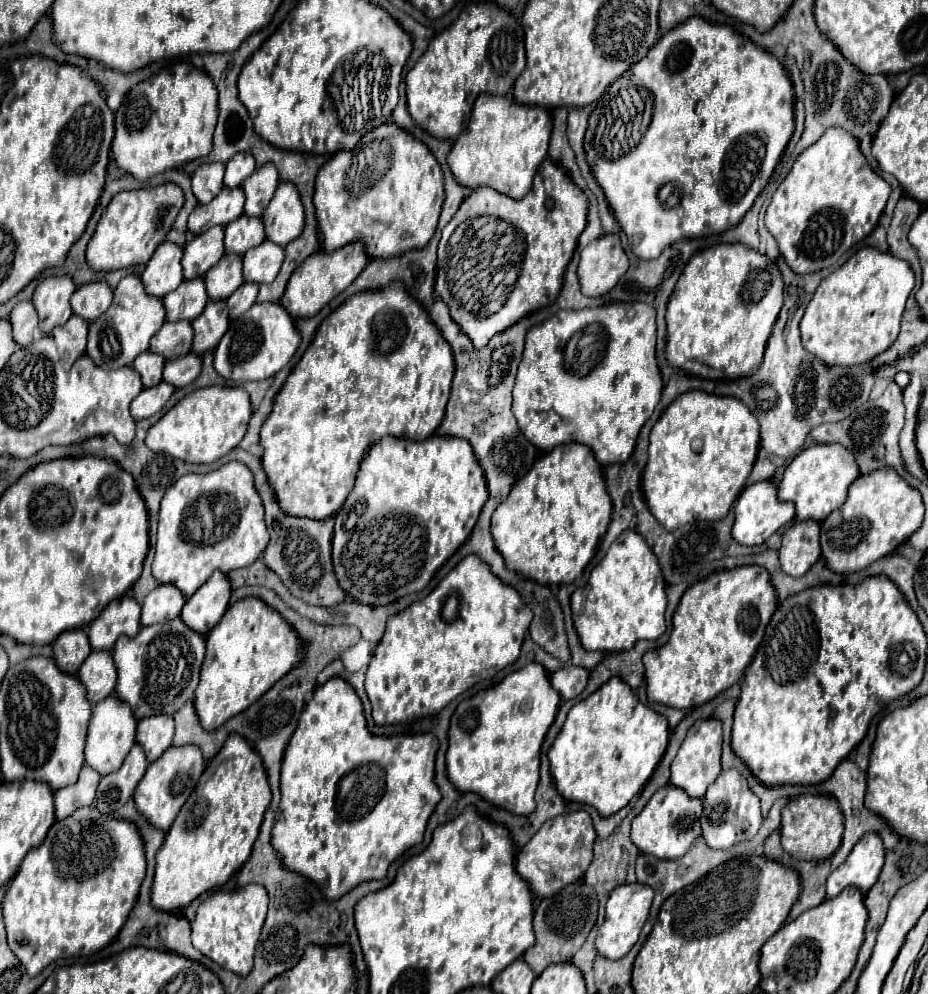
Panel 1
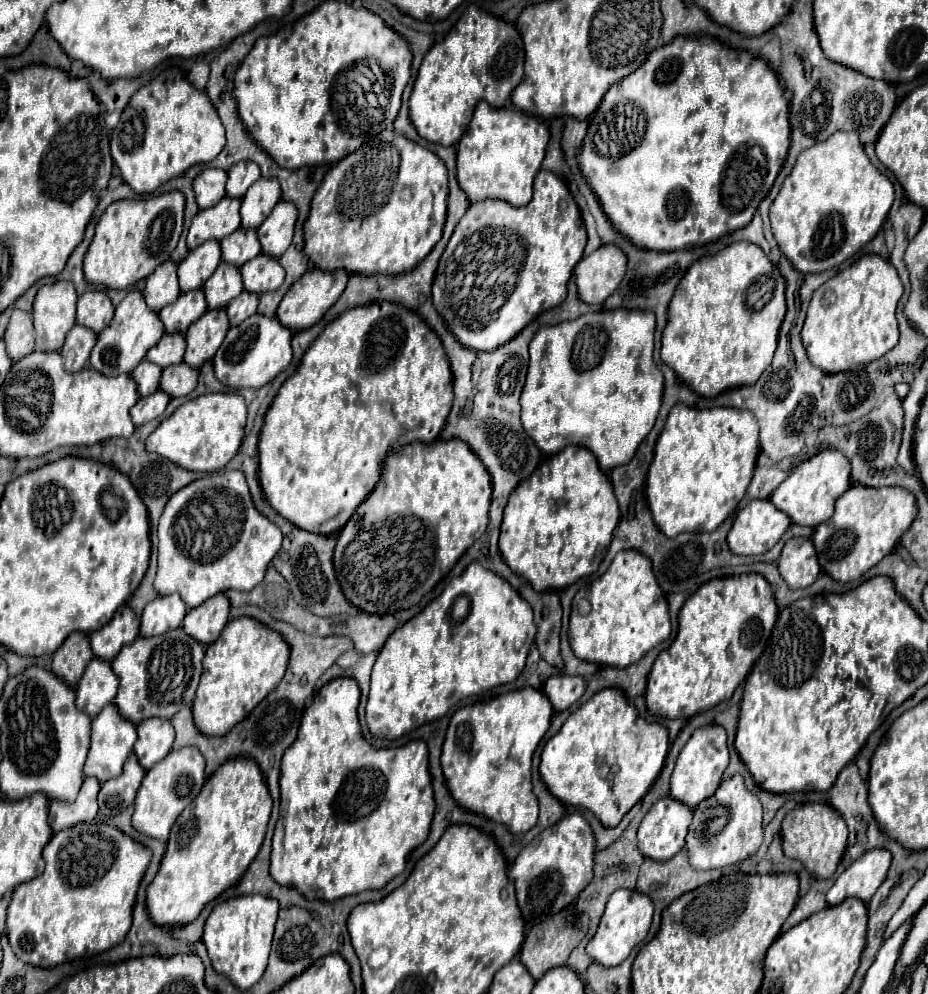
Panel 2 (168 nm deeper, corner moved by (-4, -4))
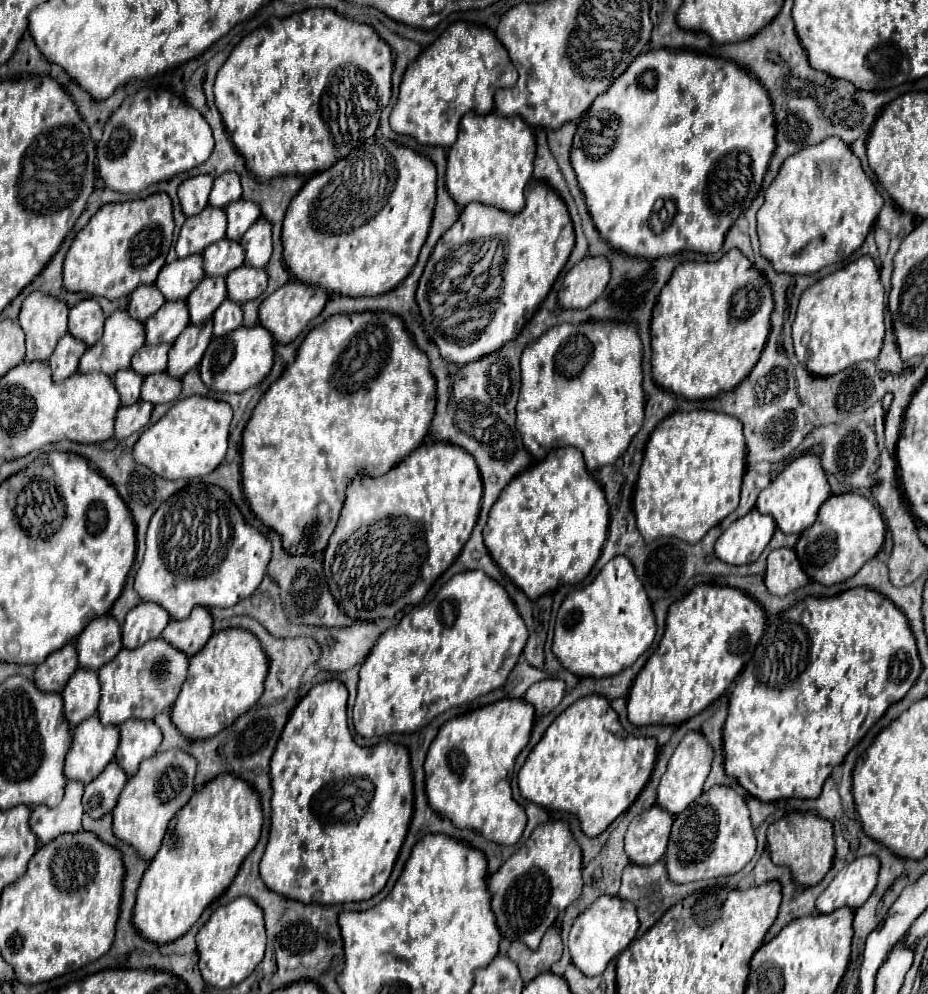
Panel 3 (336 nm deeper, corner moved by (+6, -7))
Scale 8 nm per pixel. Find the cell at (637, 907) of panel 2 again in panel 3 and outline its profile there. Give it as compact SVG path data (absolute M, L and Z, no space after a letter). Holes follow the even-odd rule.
M602 896L594 902L594 906L590 906L588 910L584 910L578 920L574 922L570 936L568 936L568 948L570 948L570 956L572 956L572 964L586 976L598 976L604 972L604 968L608 966L608 962L612 958L618 958L628 944L634 940L636 932L638 932L638 916L634 910L632 902L626 902L618 896Z

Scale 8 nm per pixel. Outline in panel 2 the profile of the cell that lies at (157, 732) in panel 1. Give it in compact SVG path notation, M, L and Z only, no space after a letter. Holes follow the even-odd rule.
M146 719L136 725L138 739L134 743L134 755L138 763L148 771L154 763L164 759L174 743L174 727L164 719Z

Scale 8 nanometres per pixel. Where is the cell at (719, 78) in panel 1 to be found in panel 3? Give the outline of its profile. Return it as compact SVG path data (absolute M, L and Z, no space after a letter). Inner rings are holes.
M650 50L646 54L640 54L622 76L614 80L614 84L590 106L590 114L614 114L618 118L618 138L614 138L614 150L606 154L606 158L598 158L598 162L590 162L586 154L582 154L582 146L572 146L570 150L570 162L578 178L578 186L584 194L588 212L602 234L602 240L606 240L612 248L636 256L636 258L660 258L660 256L670 256L678 254L684 250L692 252L718 252L724 242L724 234L730 230L730 226L736 222L736 218L748 210L752 200L756 198L762 178L768 170L768 162L776 150L776 128L774 128L774 110L772 110L772 100L766 92L766 88L752 78L742 66L738 66L732 60L724 60L718 56L708 56L692 50Z

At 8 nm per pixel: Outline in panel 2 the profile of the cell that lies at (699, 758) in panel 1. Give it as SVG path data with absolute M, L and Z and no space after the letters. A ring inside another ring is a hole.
M708 725L700 727L684 745L684 749L678 755L676 767L672 771L670 779L670 797L682 801L690 809L694 809L700 801L714 795L714 791L720 785L722 773L728 767L728 747L726 747L726 731L720 725Z

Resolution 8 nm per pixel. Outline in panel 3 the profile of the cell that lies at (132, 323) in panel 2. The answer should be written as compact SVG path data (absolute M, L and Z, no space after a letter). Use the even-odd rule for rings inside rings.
M116 310L106 318L104 324L104 334L102 338L90 346L84 356L80 358L80 372L104 372L108 376L114 376L118 370L130 368L130 358L134 356L134 352L138 348L142 348L146 342L146 332L144 332L144 324L130 318L130 314L126 310Z

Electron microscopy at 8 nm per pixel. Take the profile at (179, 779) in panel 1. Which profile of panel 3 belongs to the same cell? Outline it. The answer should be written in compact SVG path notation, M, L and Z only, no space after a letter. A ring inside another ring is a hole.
M184 750L156 752L152 758L142 762L138 774L128 778L114 808L114 834L126 844L134 846L144 860L152 860L162 844L168 822L194 794L194 774L194 756Z

